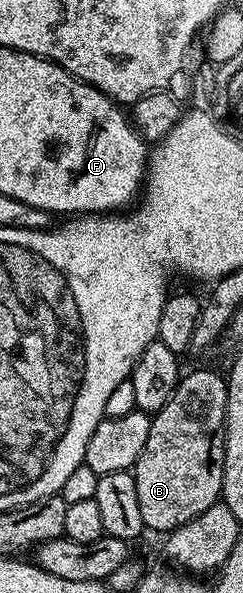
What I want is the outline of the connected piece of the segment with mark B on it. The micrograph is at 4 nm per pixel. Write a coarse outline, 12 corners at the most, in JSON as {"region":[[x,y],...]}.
{"region":[[184,372],[133,467],[166,535],[223,492],[227,382]]}

